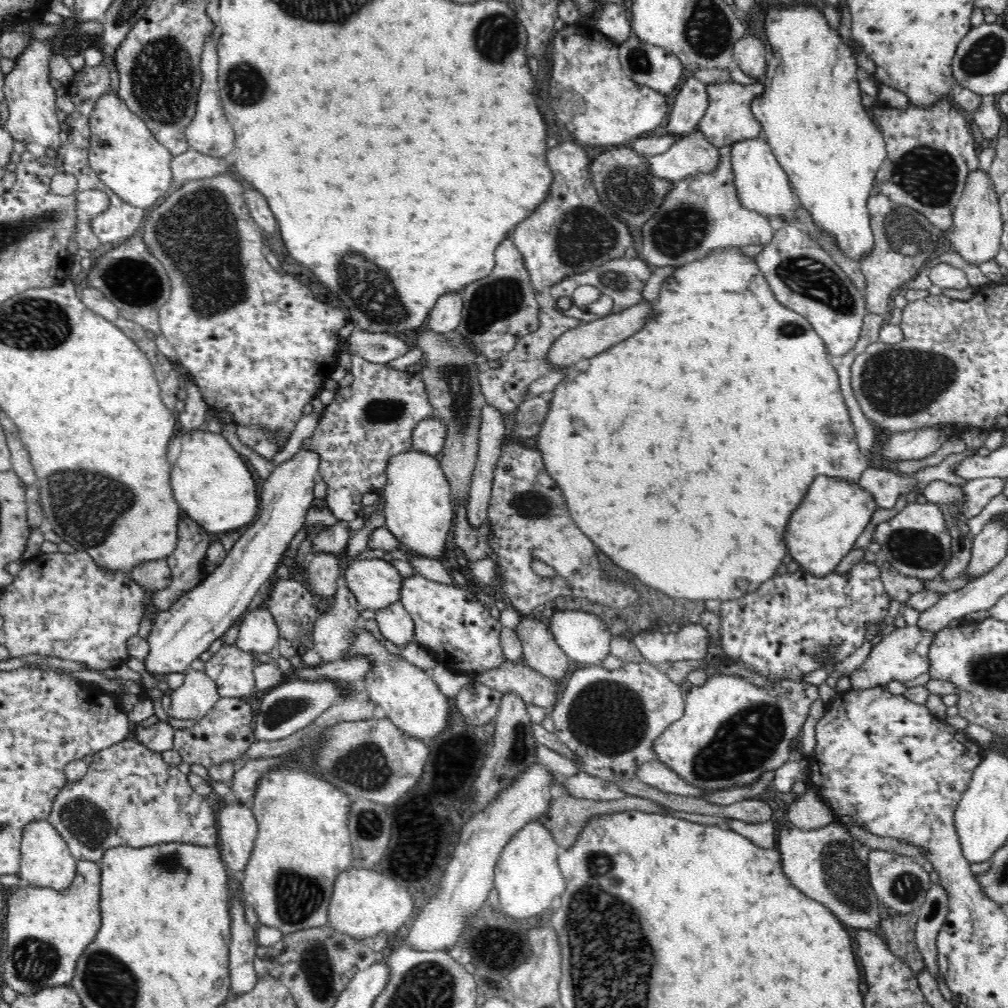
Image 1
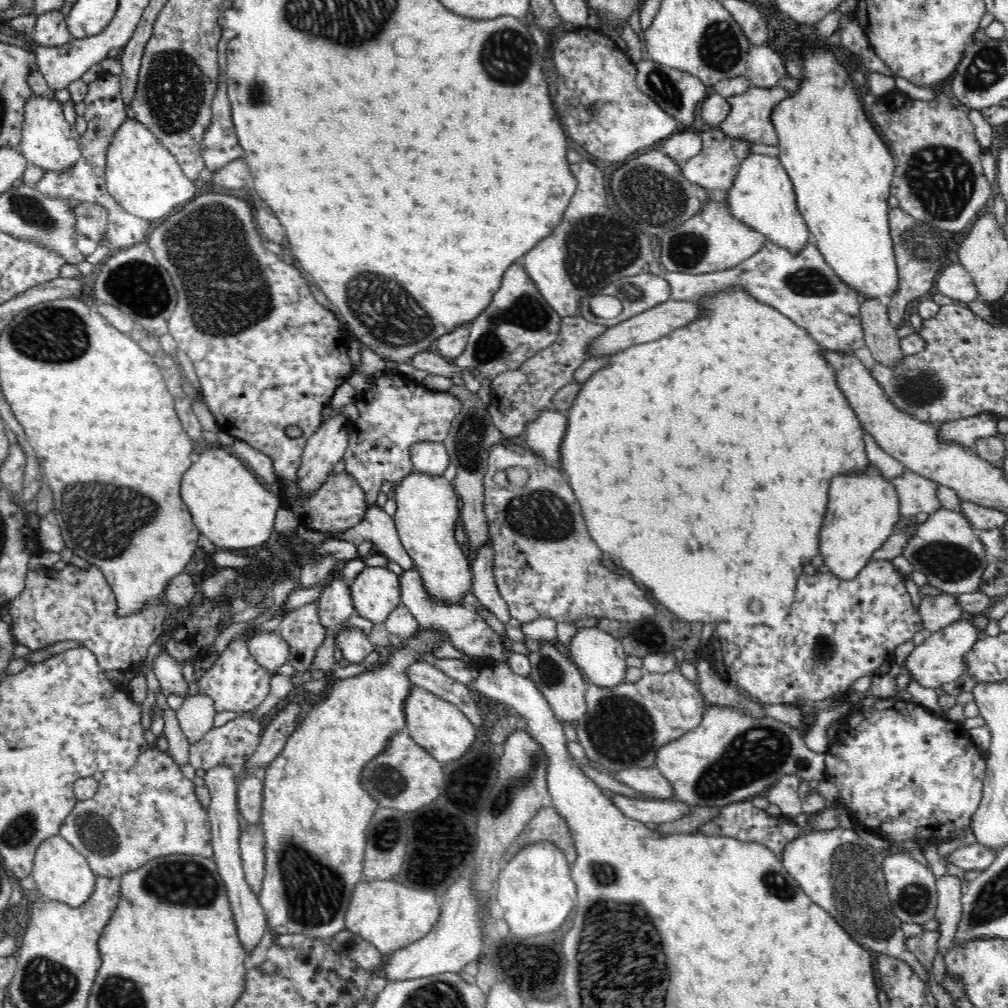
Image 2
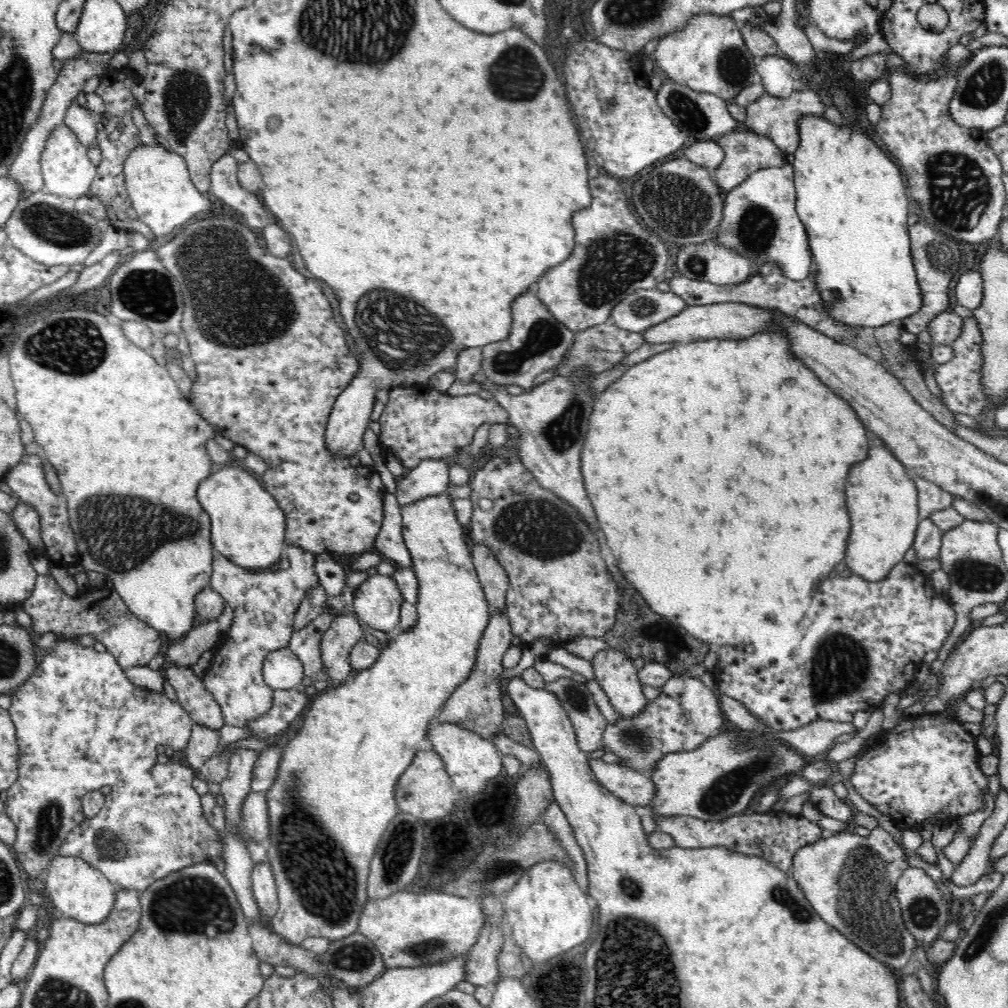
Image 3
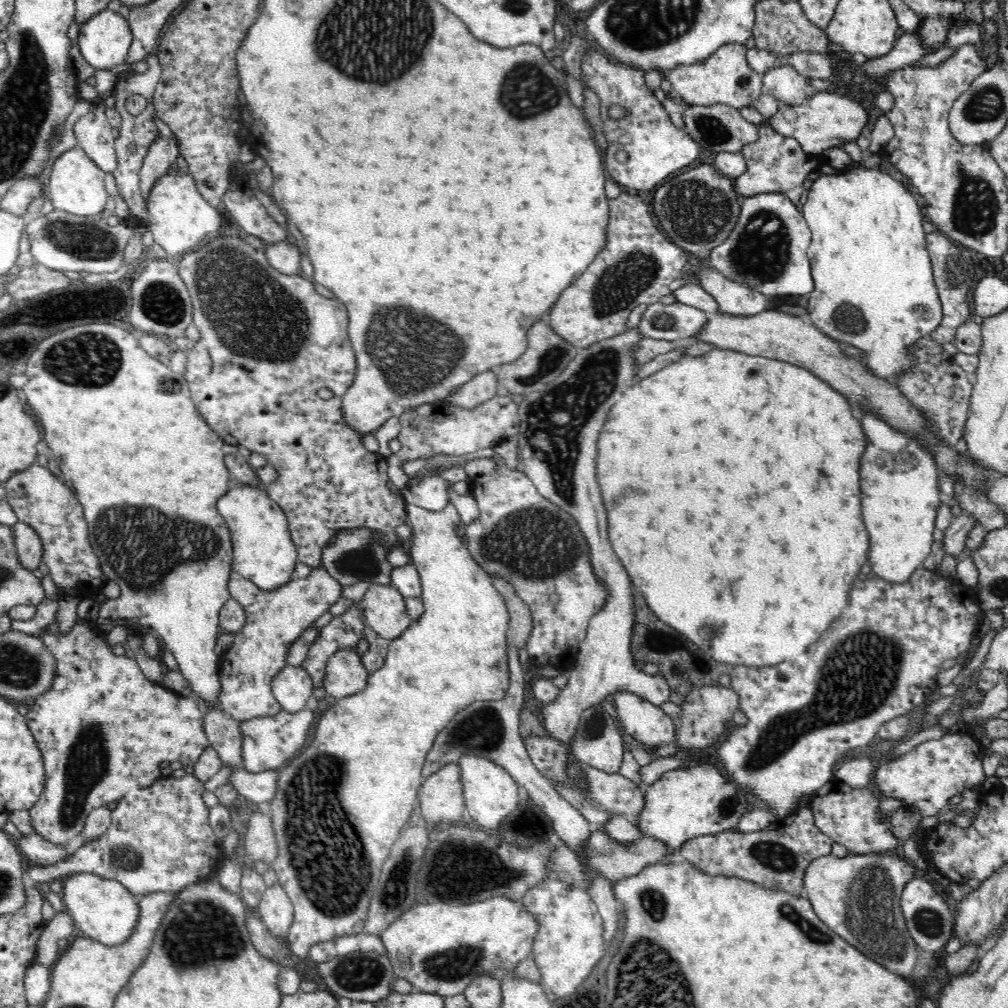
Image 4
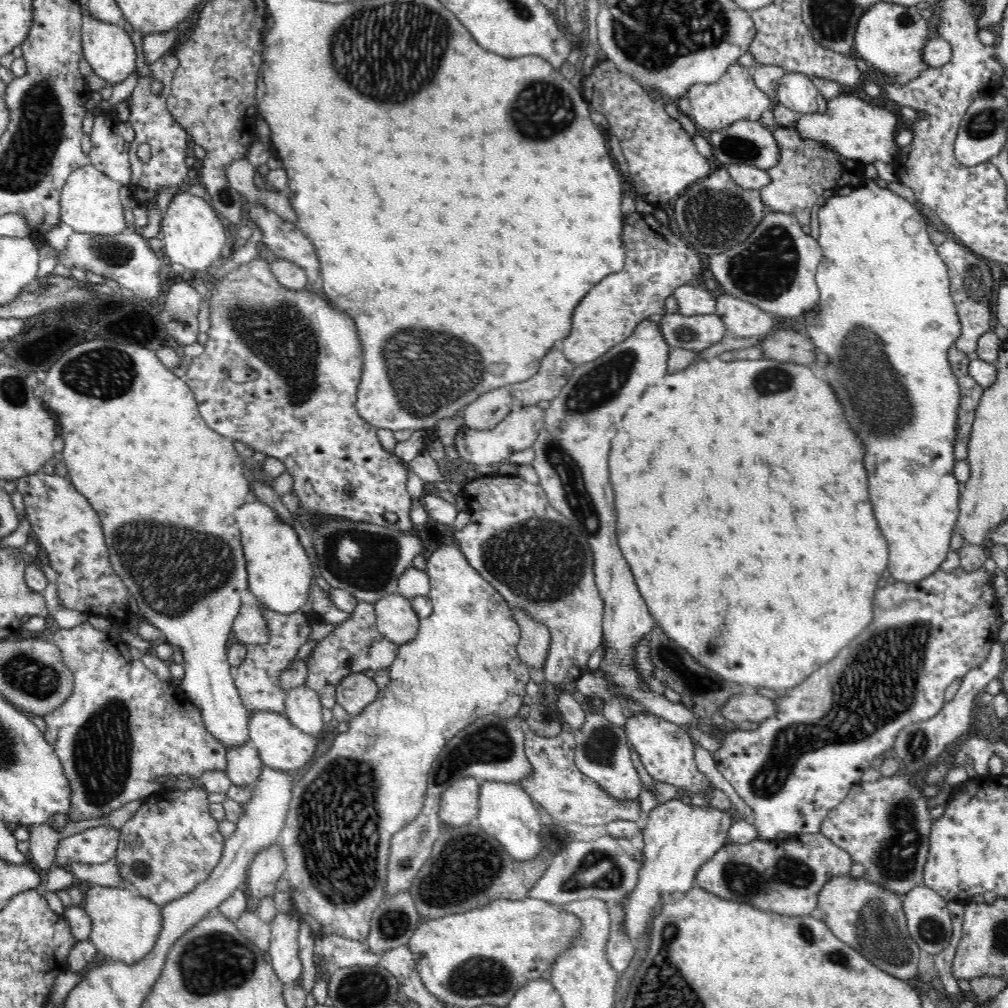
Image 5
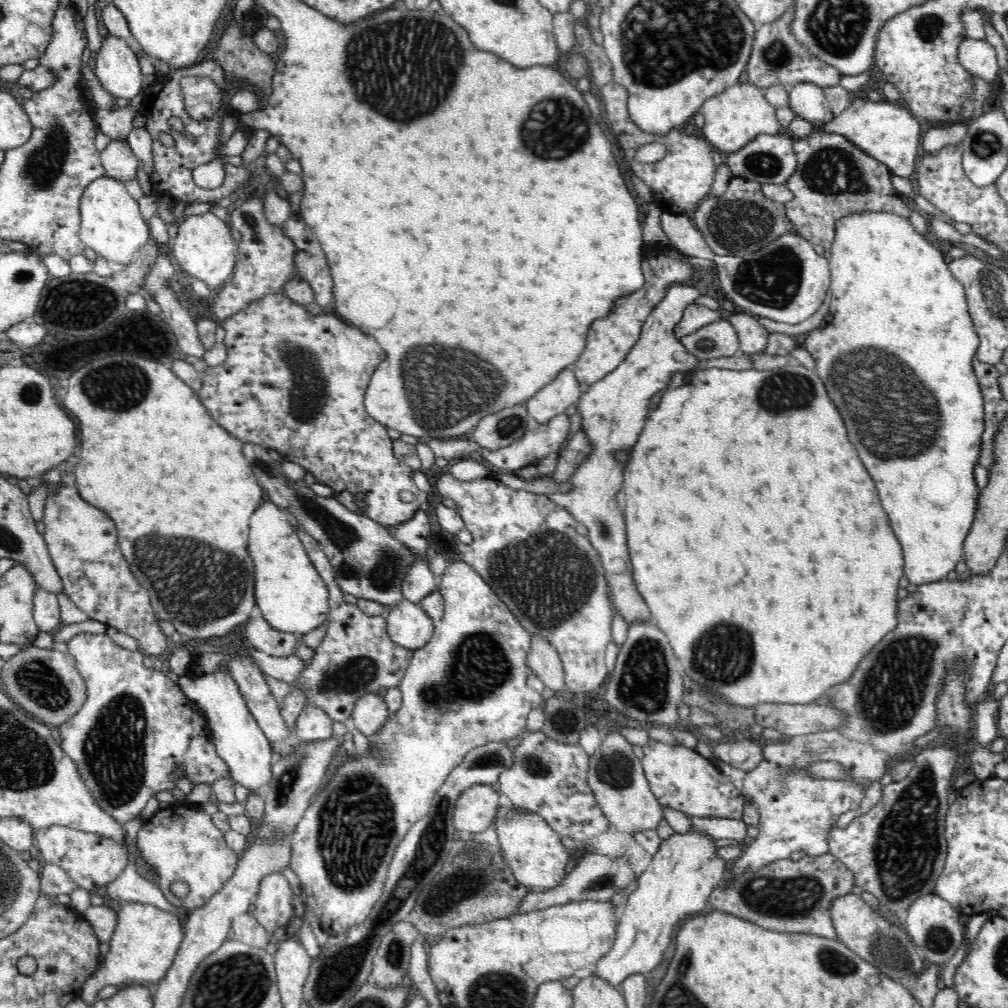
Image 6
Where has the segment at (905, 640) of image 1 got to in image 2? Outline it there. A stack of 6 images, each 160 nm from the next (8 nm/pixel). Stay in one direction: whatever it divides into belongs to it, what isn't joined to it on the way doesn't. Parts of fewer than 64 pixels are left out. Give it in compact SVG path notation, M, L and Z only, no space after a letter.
M967 619L952 622L944 630L936 630L931 633L927 639L922 637L918 640L905 661L907 662L905 668L902 668L904 671L908 671L912 675L912 679L924 688L934 688L940 691L939 687L942 684L958 680L965 673L964 656L972 650L974 643L978 643L983 638L983 634L978 628L974 627L972 620Z

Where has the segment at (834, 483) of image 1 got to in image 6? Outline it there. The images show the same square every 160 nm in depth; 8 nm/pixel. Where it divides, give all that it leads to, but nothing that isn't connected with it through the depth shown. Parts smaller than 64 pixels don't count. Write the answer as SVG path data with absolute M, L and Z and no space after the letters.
M862 210L862 212L852 212L852 214L842 216L834 225L836 225L836 232L834 232L834 242L830 246L830 258L828 259L830 269L828 293L831 294L830 302L828 302L829 319L823 326L809 332L803 346L816 361L814 371L825 384L832 402L844 416L844 422L848 426L848 436L854 442L864 466L868 468L870 476L874 478L874 482L878 486L882 508L890 519L894 535L902 545L902 555L904 555L902 574L908 578L912 587L938 582L938 580L946 579L948 572L952 572L956 568L956 564L960 562L960 558L964 558L964 540L972 528L976 510L979 508L980 491L978 491L978 485L974 479L974 468L976 468L980 452L982 452L980 446L982 446L982 436L985 432L985 399L972 367L972 362L977 359L978 333L974 330L962 283L958 282L951 273L946 257L934 247L933 242L929 242L926 237L922 237L914 229L908 218L902 218L891 212Z

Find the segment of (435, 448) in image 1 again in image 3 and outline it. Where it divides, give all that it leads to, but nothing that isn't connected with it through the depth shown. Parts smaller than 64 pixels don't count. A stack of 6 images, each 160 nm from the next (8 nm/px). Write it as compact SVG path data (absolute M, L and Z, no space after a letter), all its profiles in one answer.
M426 458L426 460L422 460L422 462L418 462L418 466L407 470L404 476L397 479L397 487L394 493L401 507L429 497L447 494L446 489L450 484L448 479L450 464L451 461L444 459L434 460L433 458Z

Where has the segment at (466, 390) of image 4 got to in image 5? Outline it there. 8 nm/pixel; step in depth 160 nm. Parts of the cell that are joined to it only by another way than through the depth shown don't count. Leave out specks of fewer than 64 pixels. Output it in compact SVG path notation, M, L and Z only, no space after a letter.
M509 387L496 388L491 392L480 395L478 400L467 405L460 414L470 429L493 430L510 414L512 405L517 404Z

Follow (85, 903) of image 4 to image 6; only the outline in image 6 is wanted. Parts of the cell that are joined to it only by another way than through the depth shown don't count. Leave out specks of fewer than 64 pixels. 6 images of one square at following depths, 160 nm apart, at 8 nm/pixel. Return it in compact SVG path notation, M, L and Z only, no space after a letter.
M122 903L113 908L117 911L117 925L108 940L109 951L102 958L97 974L84 985L76 998L88 1003L96 1002L98 992L107 986L158 985L165 977L178 954L184 931L182 922L174 915L143 903Z

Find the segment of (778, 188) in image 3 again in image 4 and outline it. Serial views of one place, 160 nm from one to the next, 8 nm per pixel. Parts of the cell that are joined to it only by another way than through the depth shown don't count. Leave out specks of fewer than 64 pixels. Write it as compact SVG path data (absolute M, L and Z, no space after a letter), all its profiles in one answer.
M764 192L764 194L742 197L741 200L742 208L740 208L740 216L734 230L722 244L713 248L706 261L726 278L749 284L750 288L761 292L768 299L775 298L776 304L791 303L797 297L812 293L814 283L810 259L807 255L812 233L800 210L782 192L774 192L774 194Z

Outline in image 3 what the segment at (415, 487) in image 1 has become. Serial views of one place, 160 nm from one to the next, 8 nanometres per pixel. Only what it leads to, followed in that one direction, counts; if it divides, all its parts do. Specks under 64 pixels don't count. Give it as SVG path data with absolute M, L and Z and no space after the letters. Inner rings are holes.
M447 494L436 497L429 497L401 508L402 514L402 534L405 545L411 554L412 569L416 573L419 582L419 593L417 598L417 621L414 626L403 630L396 638L389 640L386 645L380 646L378 660L373 666L366 670L358 671L354 678L343 684L329 686L326 690L320 692L315 700L310 704L310 709L306 712L302 728L294 738L289 739L287 745L283 748L282 756L279 762L276 778L272 786L266 790L266 802L268 807L269 820L269 839L267 841L268 861L271 867L276 887L278 891L278 913L272 918L272 930L283 936L290 944L300 945L306 938L320 937L327 938L329 941L336 941L350 934L357 932L360 916L367 904L366 880L368 880L368 866L370 860L378 848L378 842L382 834L386 832L390 818L396 814L396 799L394 799L394 790L398 784L398 778L406 772L410 766L414 754L427 745L426 730L428 726L436 719L436 714L444 708L448 698L456 692L458 686L466 681L470 676L474 664L476 664L476 651L479 643L486 630L486 624L490 620L490 610L486 593L479 581L470 548L464 539L464 528L458 522L457 516ZM392 808L392 810L390 810ZM380 812L384 812L384 820L380 820ZM336 840L336 842L334 842Z

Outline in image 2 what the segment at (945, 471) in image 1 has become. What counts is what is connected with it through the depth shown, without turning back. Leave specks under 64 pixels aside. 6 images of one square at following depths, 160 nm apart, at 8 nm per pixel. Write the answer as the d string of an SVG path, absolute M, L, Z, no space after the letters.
M905 469L902 476L890 478L888 482L896 488L902 516L909 518L915 514L920 514L920 512L932 514L932 512L943 508L937 498L938 484L914 471Z

